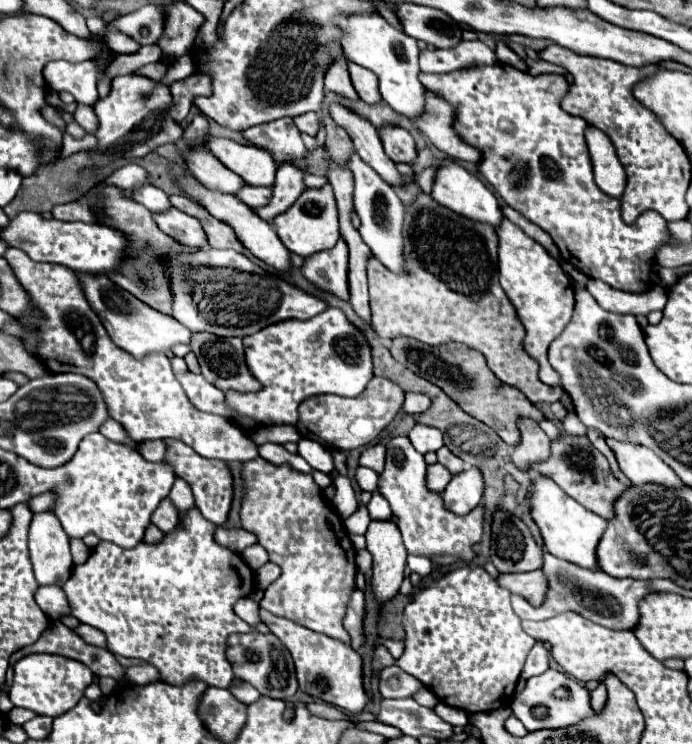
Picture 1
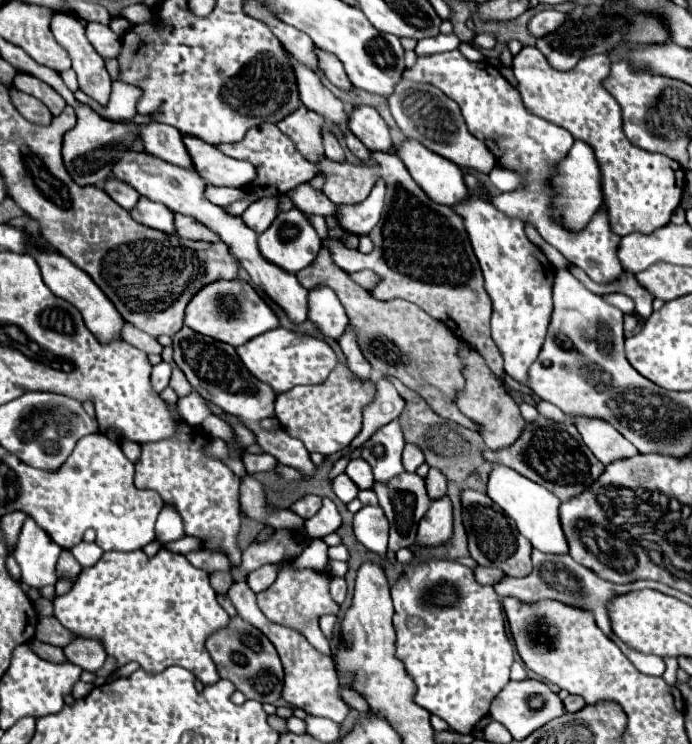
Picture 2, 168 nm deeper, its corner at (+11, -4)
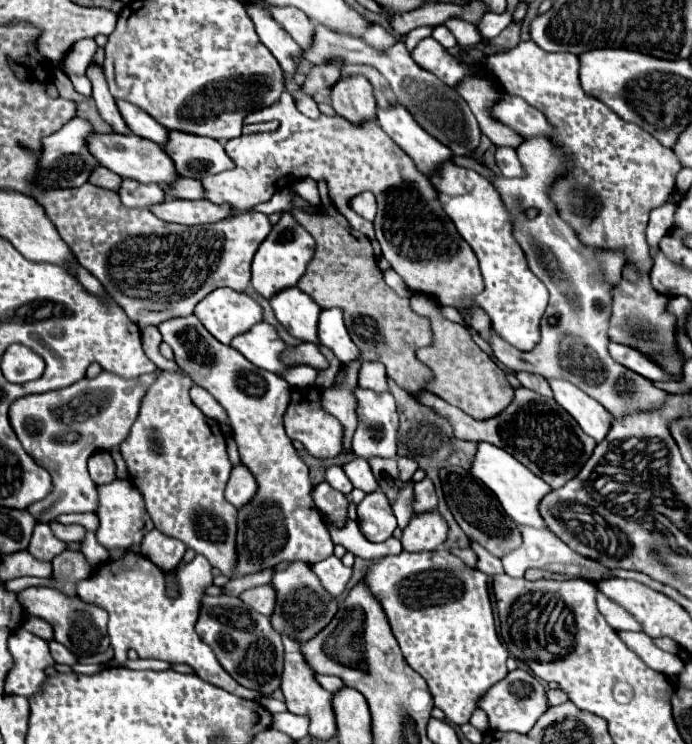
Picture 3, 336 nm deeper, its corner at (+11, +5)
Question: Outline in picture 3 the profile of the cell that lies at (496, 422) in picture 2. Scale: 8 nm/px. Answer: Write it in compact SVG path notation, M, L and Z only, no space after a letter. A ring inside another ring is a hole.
M415 293L411 297L411 307L417 315L423 315L431 321L433 343L429 347L417 349L417 359L431 369L431 379L427 381L427 391L445 399L447 403L463 409L467 415L475 419L489 419L501 413L513 401L513 387L509 385L505 371L497 367L497 363L481 351L465 327L443 317L441 307L427 295Z

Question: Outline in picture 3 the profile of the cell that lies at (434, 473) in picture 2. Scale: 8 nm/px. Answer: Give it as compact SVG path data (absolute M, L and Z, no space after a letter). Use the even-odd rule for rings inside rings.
M425 477L413 485L413 513L429 513L437 509L437 495L433 483Z

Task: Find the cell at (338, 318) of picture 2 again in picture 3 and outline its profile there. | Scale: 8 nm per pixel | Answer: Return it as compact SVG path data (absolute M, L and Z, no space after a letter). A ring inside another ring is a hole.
M325 309L325 311L321 311L321 317L319 317L319 339L343 363L361 359L357 345L353 345L349 333L345 329L341 309Z

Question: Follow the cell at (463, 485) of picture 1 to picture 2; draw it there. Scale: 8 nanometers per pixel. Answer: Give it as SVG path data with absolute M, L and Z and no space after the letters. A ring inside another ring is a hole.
M449 496L431 502L427 514L419 522L417 544L437 546L445 544L453 536L453 504Z

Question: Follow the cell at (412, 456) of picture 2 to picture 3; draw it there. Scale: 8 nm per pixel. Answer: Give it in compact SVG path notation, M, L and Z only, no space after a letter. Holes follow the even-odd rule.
M399 457L397 463L399 463L399 477L401 477L401 481L411 481L413 473L417 471L417 463L407 459L407 457Z

